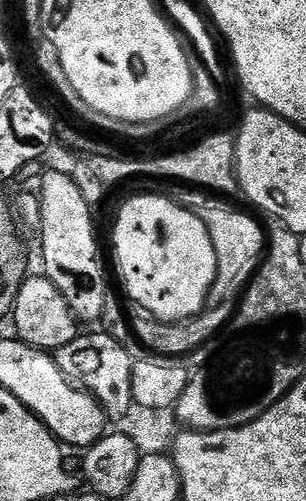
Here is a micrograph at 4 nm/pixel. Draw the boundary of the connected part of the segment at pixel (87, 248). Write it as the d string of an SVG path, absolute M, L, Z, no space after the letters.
M68 172L47 174L41 181L39 196L41 198L39 232L41 232L41 261L45 264L44 276L48 277L51 283L55 283L55 287L59 287L59 295L67 299L78 322L100 322L103 307L107 303L107 294L111 289L110 286L105 286L105 265L97 254L97 233L93 230L94 210L87 203L87 199L83 199L83 194L79 192L79 187L75 187L73 178Z

